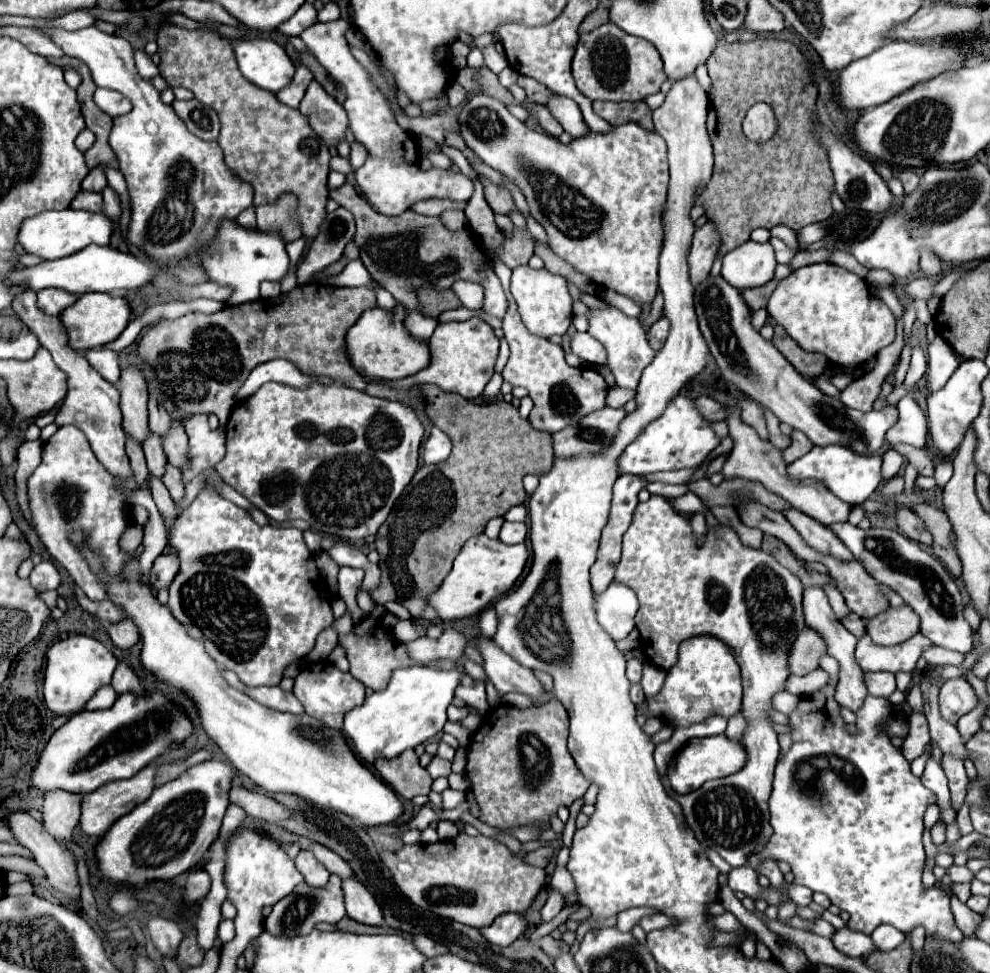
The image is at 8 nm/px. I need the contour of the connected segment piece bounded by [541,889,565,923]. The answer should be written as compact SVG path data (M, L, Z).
M549 891L549 899L547 899L547 903L545 903L545 907L541 909L541 917L543 917L543 923L547 923L547 921L551 921L565 905L563 905L565 901L563 901L563 895L557 891Z

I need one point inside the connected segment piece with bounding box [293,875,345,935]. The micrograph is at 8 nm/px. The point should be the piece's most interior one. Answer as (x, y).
(327, 906)

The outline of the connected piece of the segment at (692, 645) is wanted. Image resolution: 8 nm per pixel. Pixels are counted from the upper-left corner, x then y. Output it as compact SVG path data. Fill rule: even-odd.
M699 635L687 639L679 647L679 661L667 671L661 691L647 697L651 717L663 719L671 727L691 727L711 715L731 717L741 711L741 669L733 653L719 639Z

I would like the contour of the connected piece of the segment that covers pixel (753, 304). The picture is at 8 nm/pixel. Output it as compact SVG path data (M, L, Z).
M769 281L767 285L761 285L761 287L743 289L741 293L743 293L743 299L747 301L749 309L751 309L751 311L757 311L757 309L767 307L767 301L769 301L769 297L771 297L771 293L773 293L775 285L777 285L775 281Z

